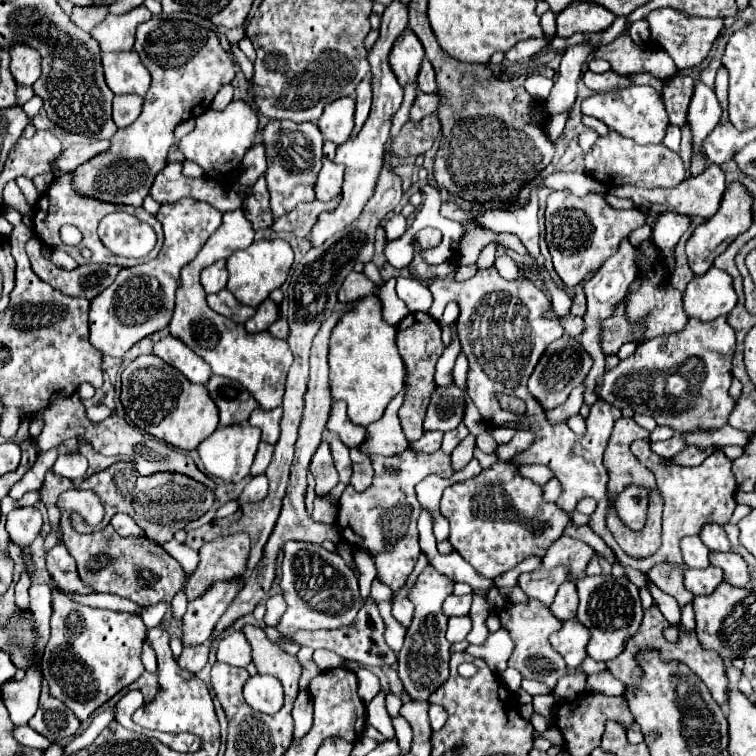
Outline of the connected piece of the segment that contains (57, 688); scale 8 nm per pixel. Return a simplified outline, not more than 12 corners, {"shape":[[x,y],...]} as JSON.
{"shape":[[52,595],[42,673],[80,721],[144,673],[140,615]]}

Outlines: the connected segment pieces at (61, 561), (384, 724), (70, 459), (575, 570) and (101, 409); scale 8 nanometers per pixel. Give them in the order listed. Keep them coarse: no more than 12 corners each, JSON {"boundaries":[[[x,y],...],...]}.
{"boundaries":[[[62,541],[46,553],[56,587],[80,595],[96,593],[80,583],[76,561]],[[382,689],[366,707],[366,723],[394,739]],[[64,453],[52,471],[78,481],[88,469],[80,453]],[[562,535],[542,559],[546,569],[564,565],[570,579],[584,575],[592,547]],[[105,405],[86,409],[87,417],[94,423],[112,414]]]}

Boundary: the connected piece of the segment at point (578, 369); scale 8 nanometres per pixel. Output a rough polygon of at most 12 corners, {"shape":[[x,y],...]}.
{"shape":[[574,337],[546,347],[528,379],[544,409],[586,379],[592,357]]}

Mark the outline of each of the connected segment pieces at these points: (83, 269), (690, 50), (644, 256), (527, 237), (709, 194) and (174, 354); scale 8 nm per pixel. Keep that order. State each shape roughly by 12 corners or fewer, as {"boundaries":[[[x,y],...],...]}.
{"boundaries":[[[26,243],[34,273],[70,297],[96,297],[116,279],[118,265],[64,271]],[[672,7],[646,19],[678,69],[700,65],[724,19]],[[636,247],[642,285],[626,297],[626,317],[644,325],[638,343],[680,333],[682,293],[660,249]],[[538,187],[516,211],[478,211],[474,223],[514,233],[530,255],[540,255]],[[713,164],[674,189],[612,187],[648,213],[712,217],[726,191]],[[166,335],[154,345],[190,383],[204,385],[210,367],[182,341]]]}

